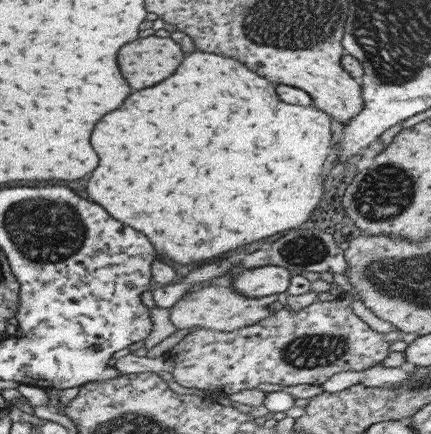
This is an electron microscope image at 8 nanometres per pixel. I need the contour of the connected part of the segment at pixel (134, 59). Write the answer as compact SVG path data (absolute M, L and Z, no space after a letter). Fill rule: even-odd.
M170 37L136 38L120 48L118 66L130 88L142 90L168 78L182 62L182 50Z

